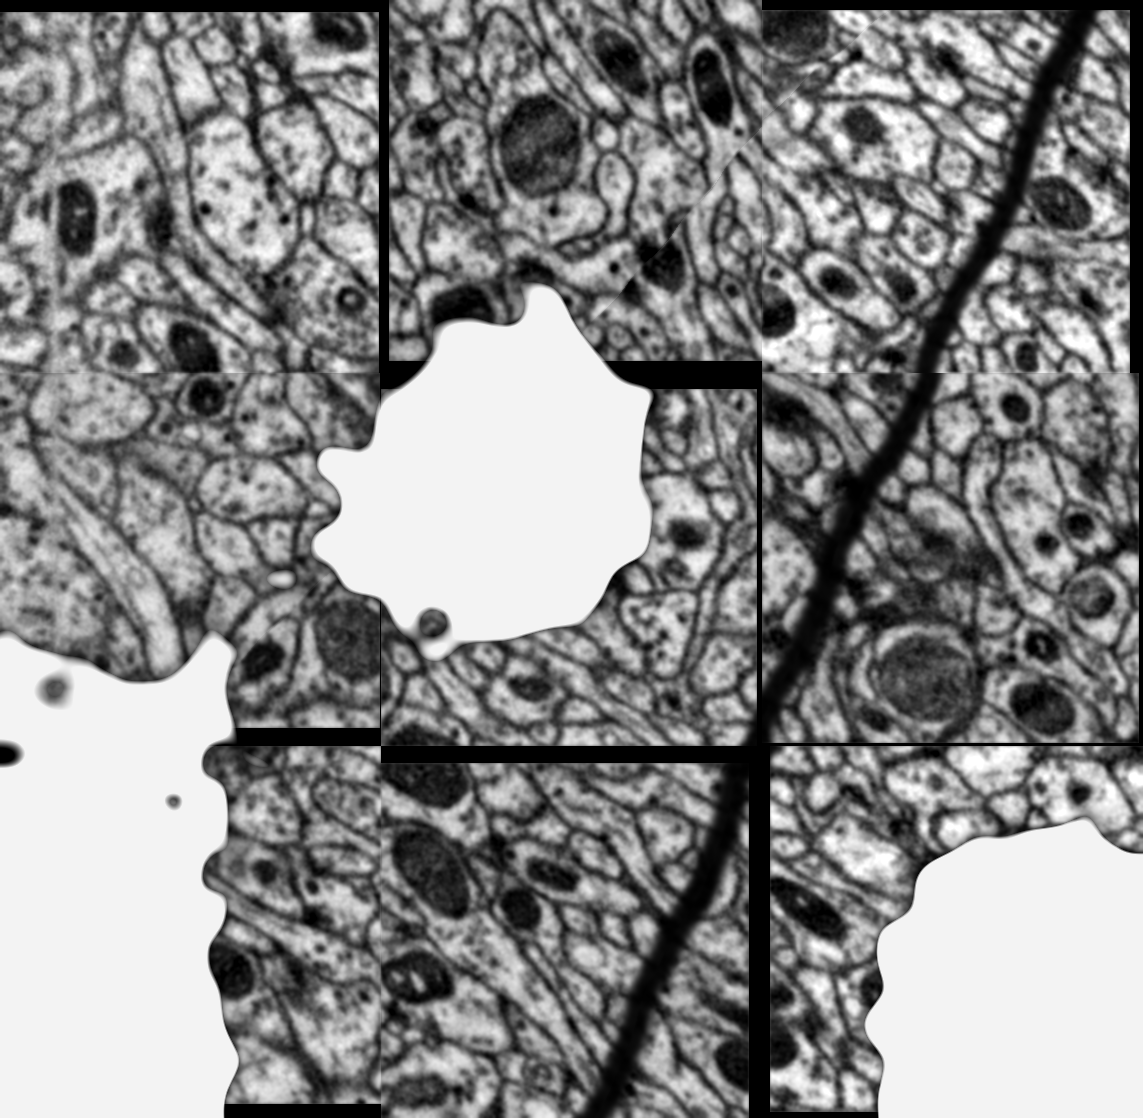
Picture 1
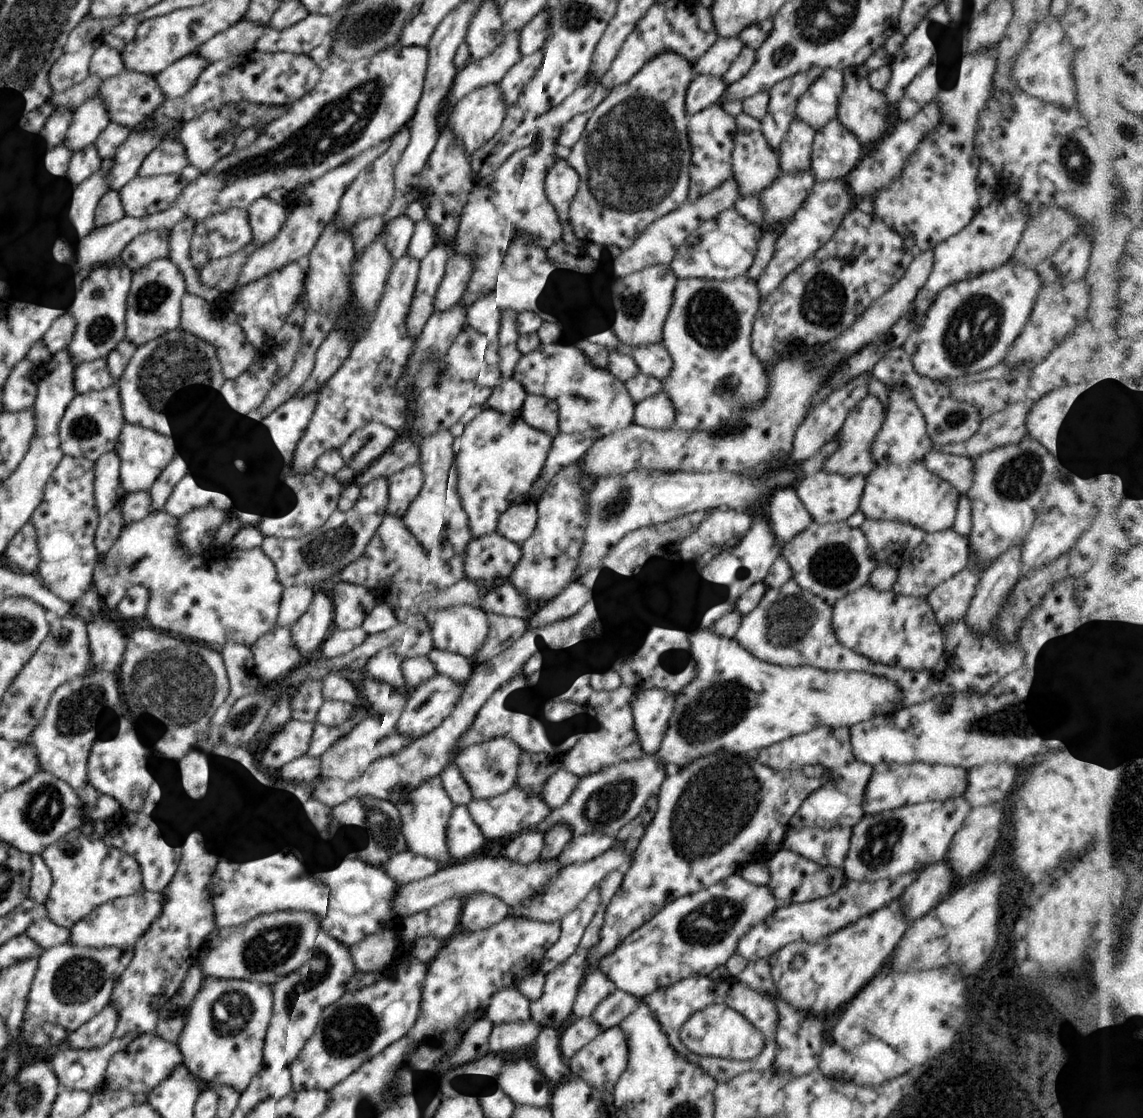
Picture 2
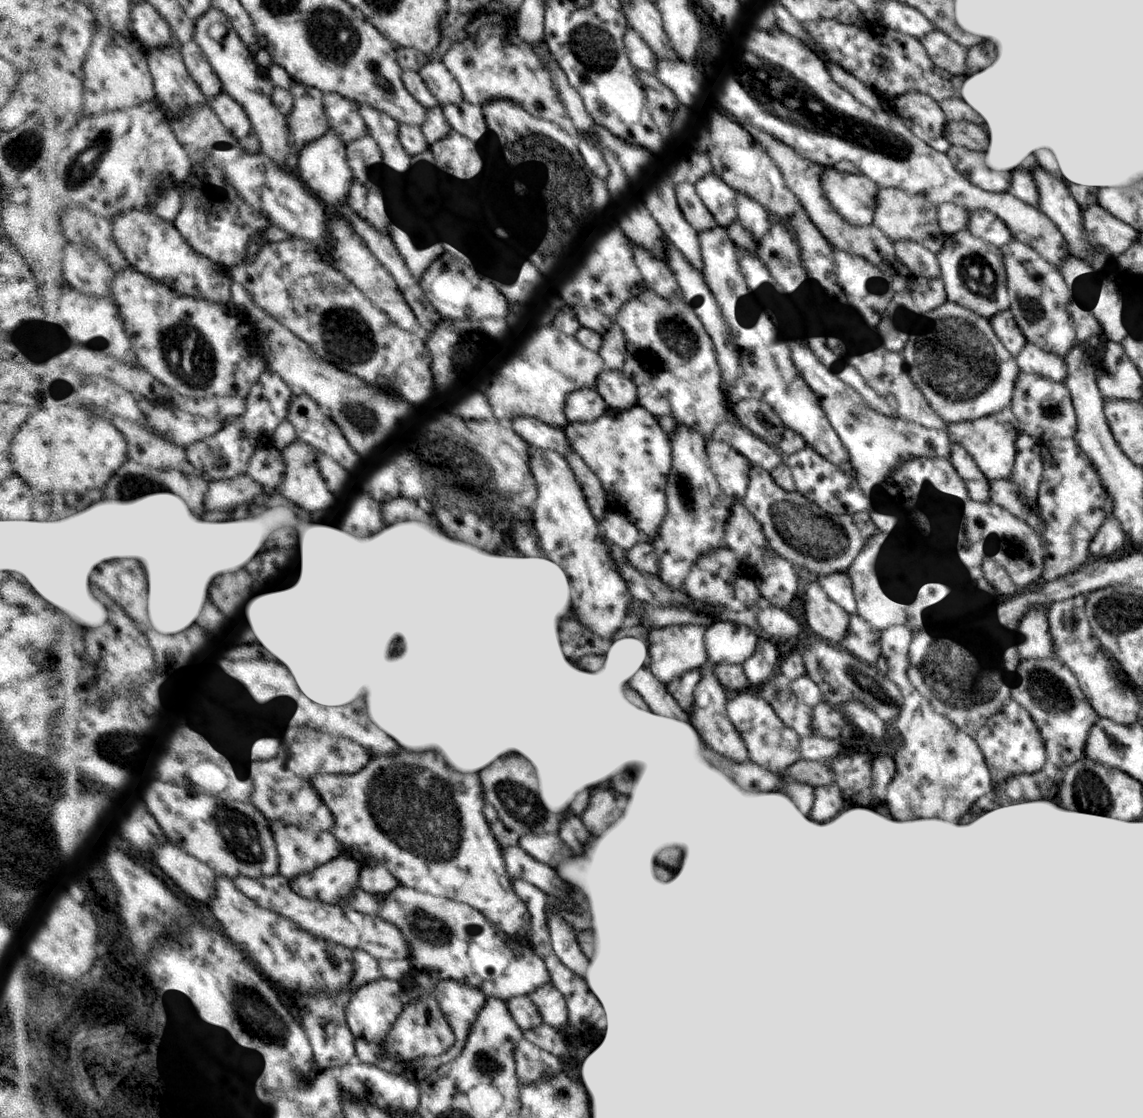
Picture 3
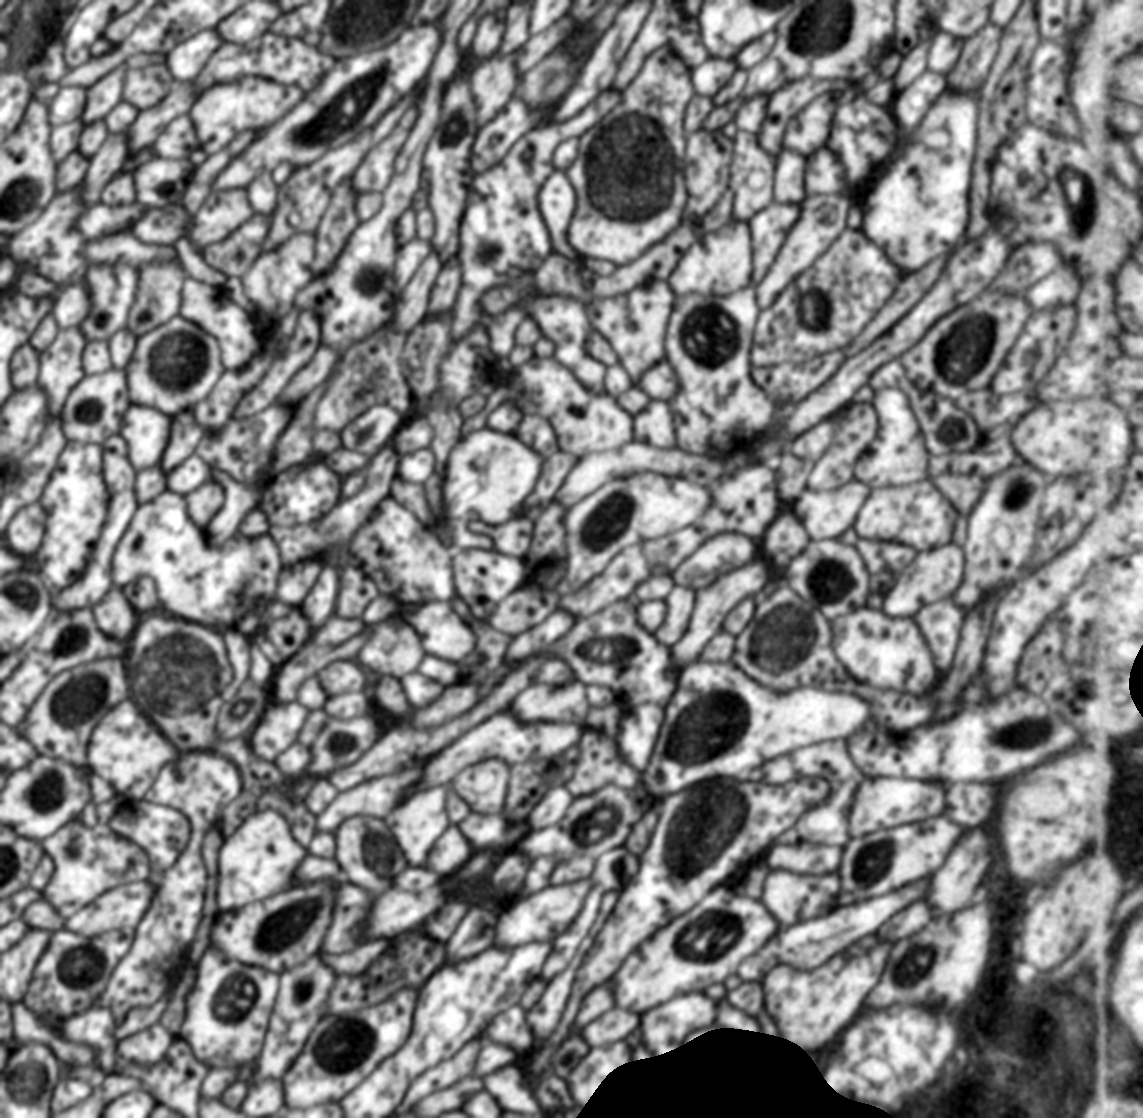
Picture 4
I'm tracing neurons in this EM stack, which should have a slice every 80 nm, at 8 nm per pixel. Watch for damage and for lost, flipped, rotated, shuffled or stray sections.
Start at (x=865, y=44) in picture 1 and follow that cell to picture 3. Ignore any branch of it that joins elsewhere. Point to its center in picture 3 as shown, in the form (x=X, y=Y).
(x=895, y=15)

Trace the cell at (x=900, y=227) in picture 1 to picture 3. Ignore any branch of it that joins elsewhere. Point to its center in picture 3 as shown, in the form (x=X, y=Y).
(x=899, y=215)

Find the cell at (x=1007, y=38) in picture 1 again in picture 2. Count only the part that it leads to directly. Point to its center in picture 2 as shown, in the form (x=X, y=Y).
(x=72, y=68)

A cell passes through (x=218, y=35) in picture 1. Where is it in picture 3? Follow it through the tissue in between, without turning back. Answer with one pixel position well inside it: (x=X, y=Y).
(x=204, y=77)

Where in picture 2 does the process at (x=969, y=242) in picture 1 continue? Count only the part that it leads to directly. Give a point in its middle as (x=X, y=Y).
(x=150, y=246)

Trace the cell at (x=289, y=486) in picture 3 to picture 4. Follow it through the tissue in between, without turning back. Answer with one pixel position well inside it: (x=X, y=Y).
(x=859, y=423)

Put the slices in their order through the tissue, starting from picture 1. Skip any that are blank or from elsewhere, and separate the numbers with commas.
1, 4, 2, 3

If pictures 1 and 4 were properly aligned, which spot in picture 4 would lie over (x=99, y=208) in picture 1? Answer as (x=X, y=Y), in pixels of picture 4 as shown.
(x=1055, y=209)

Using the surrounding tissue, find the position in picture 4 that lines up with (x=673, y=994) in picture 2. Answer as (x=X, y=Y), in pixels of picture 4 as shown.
(x=669, y=1008)

